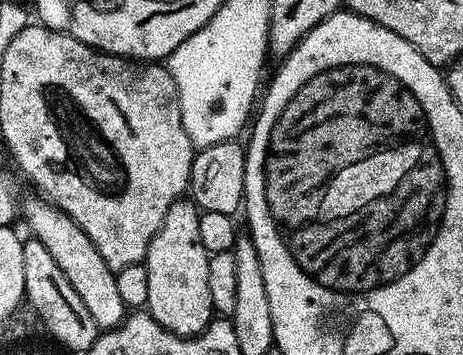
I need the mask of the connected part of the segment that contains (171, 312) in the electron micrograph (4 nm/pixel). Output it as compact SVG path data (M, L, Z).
M190 198L174 200L157 230L157 234L149 242L147 259L148 300L146 311L151 313L162 328L178 336L202 336L204 330L211 325L215 307L213 298L209 298L209 254L205 246L201 246L201 226L199 225L200 209Z

